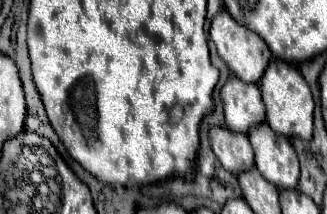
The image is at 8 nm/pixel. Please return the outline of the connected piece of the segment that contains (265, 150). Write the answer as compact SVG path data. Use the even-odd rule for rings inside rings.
M260 122L248 130L248 140L256 154L256 168L274 186L296 188L300 180L300 162L288 138L272 134L266 122Z

